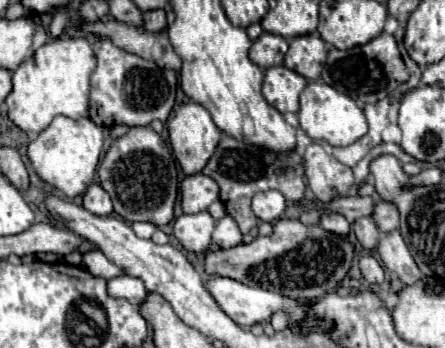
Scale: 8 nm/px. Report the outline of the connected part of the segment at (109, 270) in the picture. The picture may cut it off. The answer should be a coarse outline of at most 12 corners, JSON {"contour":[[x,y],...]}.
{"contour":[[98,246],[84,254],[82,266],[106,280],[124,274]]}

